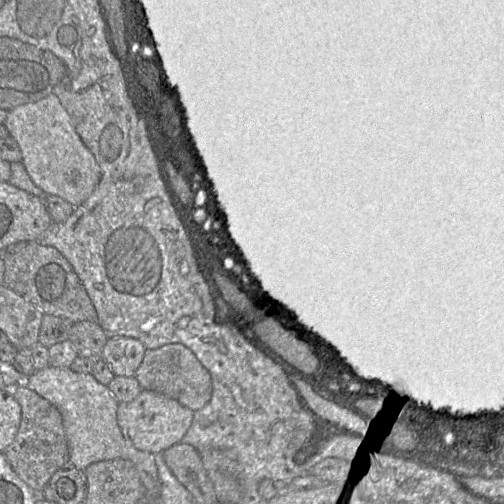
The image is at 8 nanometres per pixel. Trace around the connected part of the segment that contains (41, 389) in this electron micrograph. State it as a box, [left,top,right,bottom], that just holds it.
[24,366,160,500]

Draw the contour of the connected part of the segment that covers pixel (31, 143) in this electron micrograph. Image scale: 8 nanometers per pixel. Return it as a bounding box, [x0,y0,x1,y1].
[3,94,100,207]

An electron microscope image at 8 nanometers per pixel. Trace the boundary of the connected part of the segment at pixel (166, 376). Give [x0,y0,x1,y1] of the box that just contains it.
[134,343,212,411]

